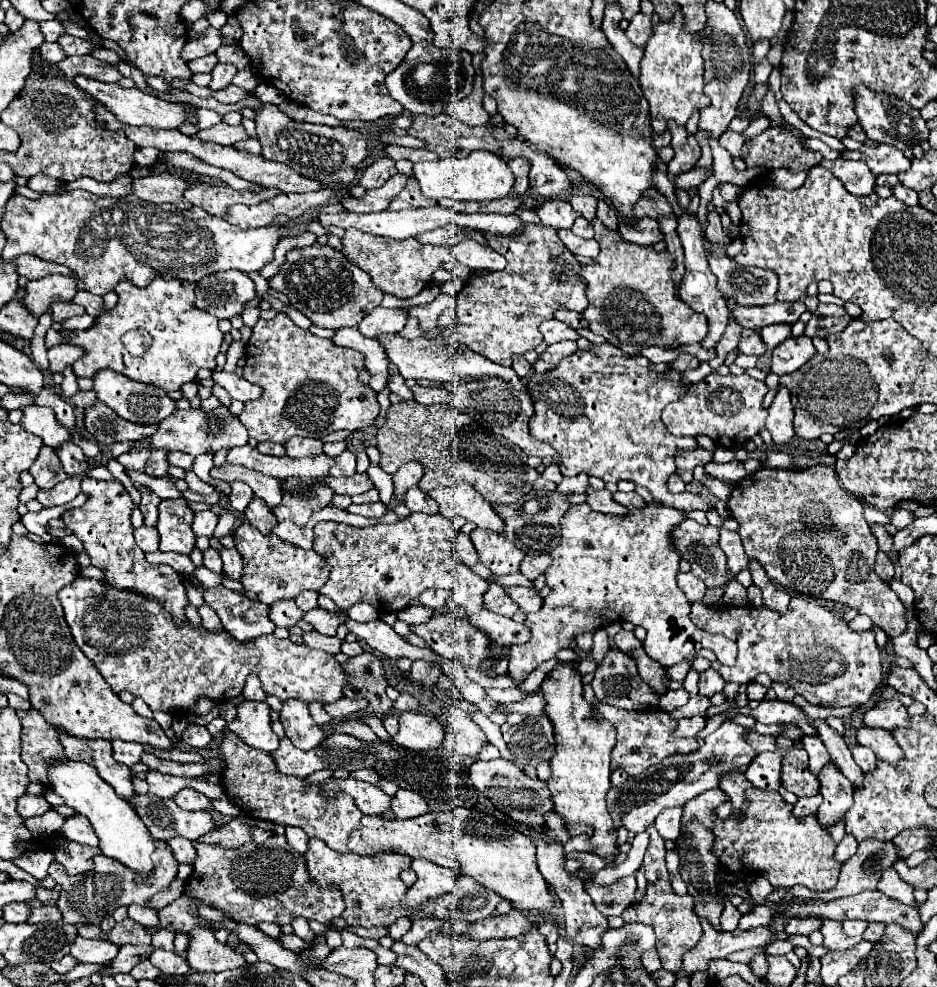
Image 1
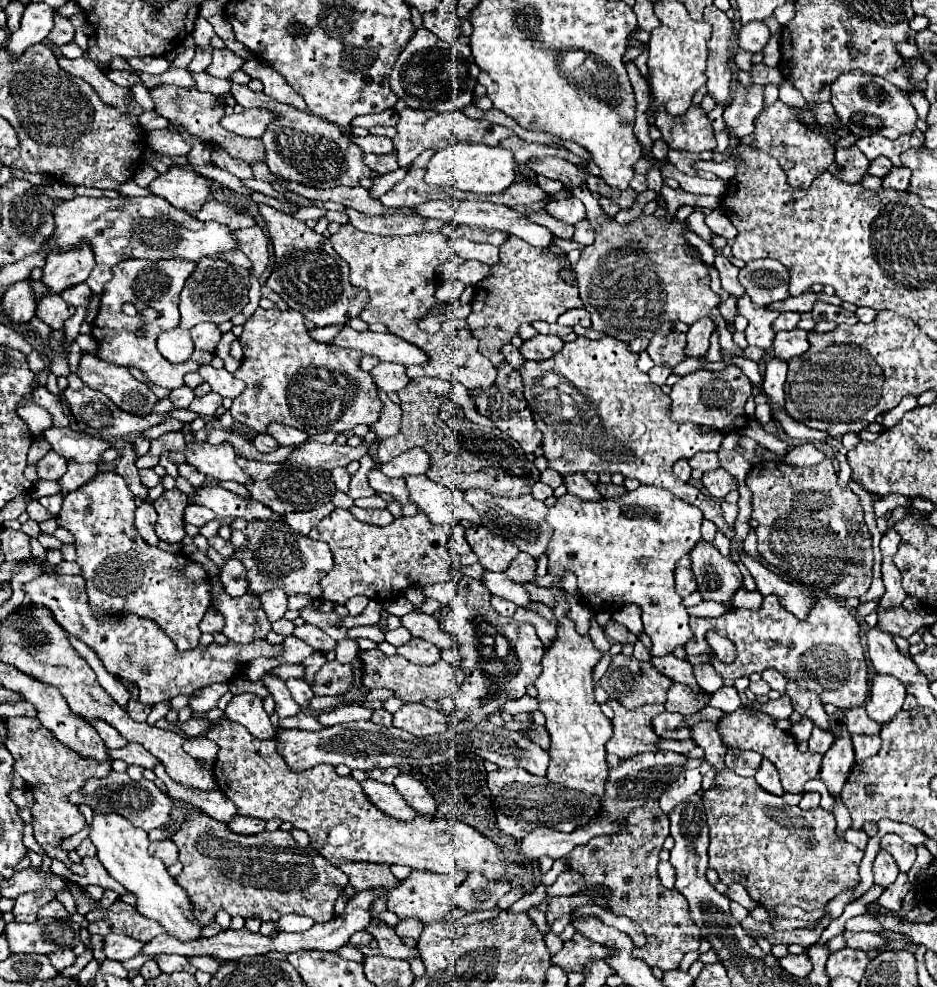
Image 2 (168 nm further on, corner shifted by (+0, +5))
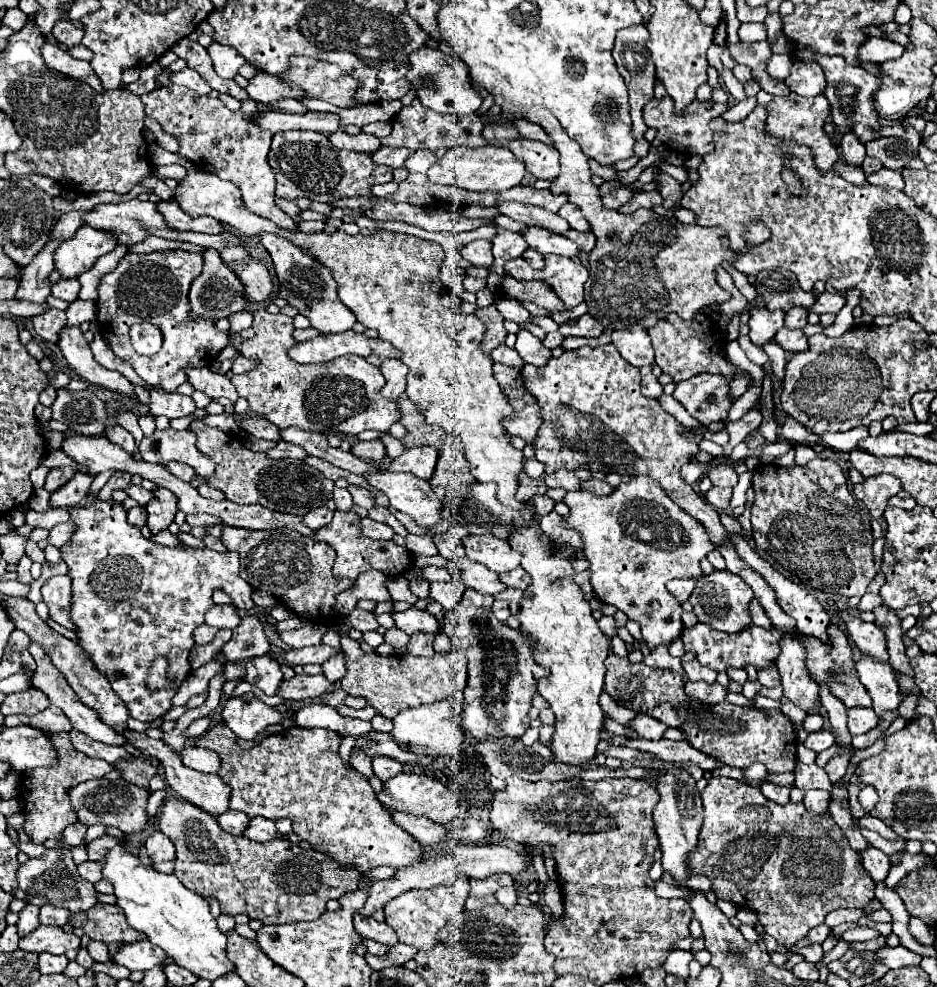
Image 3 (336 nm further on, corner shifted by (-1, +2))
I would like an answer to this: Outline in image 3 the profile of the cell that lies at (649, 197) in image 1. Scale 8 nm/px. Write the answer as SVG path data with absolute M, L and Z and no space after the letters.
M520 136L516 140L510 140L508 148L514 152L516 158L524 160L526 170L532 176L542 180L554 180L554 176L558 176L560 156L554 148L546 146L544 142Z

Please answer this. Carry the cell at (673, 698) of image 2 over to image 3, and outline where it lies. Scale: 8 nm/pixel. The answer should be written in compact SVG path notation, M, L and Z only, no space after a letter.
M688 680L686 682L686 694L692 696L692 698L700 698L706 704L718 704L726 698L728 690L718 682L706 684L706 682L690 682Z

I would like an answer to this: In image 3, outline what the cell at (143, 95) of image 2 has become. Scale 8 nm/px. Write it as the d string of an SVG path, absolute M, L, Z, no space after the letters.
M146 116L144 125L152 131L156 141L162 148L171 153L178 153L178 141L174 137L166 134L156 120Z

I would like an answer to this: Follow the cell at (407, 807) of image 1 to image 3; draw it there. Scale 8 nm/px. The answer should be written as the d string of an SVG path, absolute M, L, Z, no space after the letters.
M400 772L392 778L388 778L382 784L382 792L376 792L376 798L390 810L400 810L412 816L426 816L438 824L448 824L458 816L458 800L456 796L436 778L424 776L424 774L412 774L412 772Z

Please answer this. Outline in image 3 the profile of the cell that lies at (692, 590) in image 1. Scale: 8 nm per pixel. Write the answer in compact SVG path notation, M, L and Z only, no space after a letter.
M680 578L680 580L670 580L670 582L668 582L668 592L670 592L678 602L686 602L688 596L692 594L692 590L694 590L694 580L684 580L684 578Z

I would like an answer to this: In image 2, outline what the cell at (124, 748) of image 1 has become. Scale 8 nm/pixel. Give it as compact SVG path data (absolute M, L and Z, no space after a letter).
M95 721L93 723L93 727L97 729L97 733L99 733L99 737L105 741L105 745L109 747L109 749L121 749L121 747L125 747L129 741L125 741L125 737L121 737L121 733L117 733L109 723L105 723L105 721Z

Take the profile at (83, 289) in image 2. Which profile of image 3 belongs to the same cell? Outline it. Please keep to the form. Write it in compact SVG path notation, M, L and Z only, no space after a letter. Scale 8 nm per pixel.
M74 278L74 280L58 280L56 284L52 284L52 296L54 298L74 302L78 298L78 292L80 292L78 278Z

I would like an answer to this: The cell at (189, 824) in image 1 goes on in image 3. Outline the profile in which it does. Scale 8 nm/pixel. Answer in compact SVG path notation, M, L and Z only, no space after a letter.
M104 778L88 780L88 782L78 784L76 788L70 790L72 808L74 808L80 824L84 824L84 826L92 826L92 824L114 826L114 828L122 830L124 834L140 832L148 826L148 818L146 818L148 796L150 796L150 792L144 788L138 788L124 780L104 780Z

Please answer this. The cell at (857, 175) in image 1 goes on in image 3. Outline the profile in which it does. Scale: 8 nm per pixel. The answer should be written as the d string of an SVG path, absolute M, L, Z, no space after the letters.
M852 130L842 136L840 148L842 148L842 152L844 152L842 160L844 160L846 164L850 164L850 166L860 166L860 164L862 164L864 156L866 156L866 150L864 150L864 144L858 140L858 136L856 136Z

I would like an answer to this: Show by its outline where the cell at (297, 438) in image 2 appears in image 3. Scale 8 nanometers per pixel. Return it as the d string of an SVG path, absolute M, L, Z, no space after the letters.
M246 414L240 420L240 426L252 434L254 438L264 438L264 440L280 440L278 438L278 426L270 424L270 420L262 420L260 416L254 414Z

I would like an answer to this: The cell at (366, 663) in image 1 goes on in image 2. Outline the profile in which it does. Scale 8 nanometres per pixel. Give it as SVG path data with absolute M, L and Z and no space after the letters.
M337 659L323 665L317 675L315 683L311 685L315 695L345 695L355 683L355 671L351 663L339 663Z

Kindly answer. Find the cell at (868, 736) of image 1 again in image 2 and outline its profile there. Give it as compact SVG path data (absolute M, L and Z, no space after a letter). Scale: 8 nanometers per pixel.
M853 707L845 713L845 727L851 735L879 735L881 725L865 713L865 707Z

